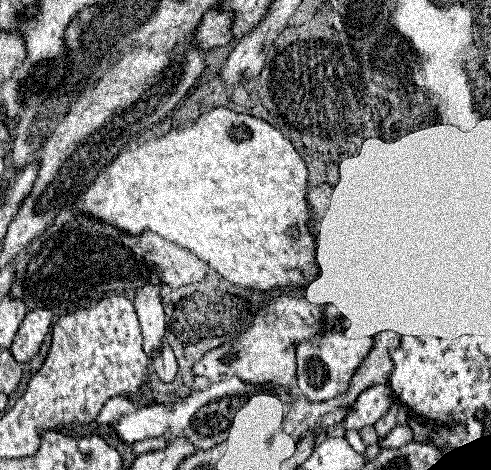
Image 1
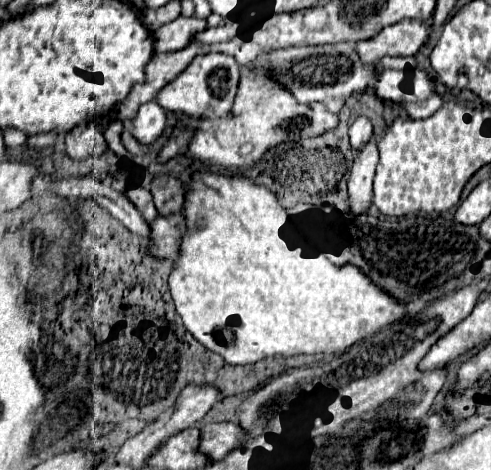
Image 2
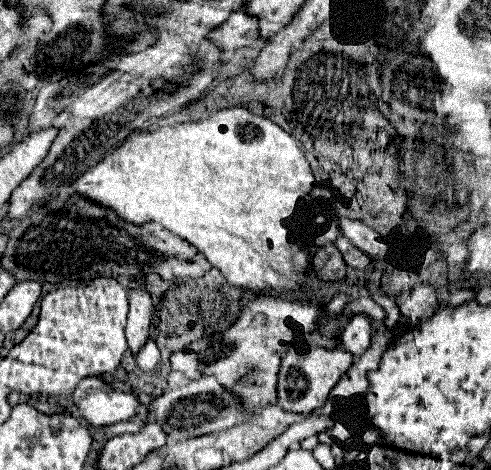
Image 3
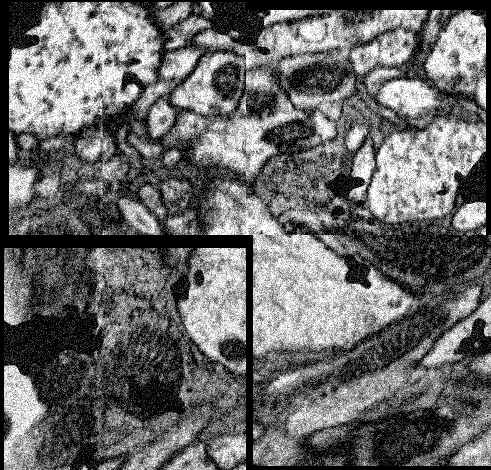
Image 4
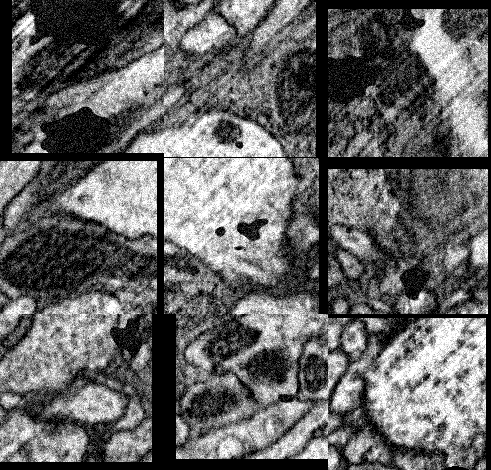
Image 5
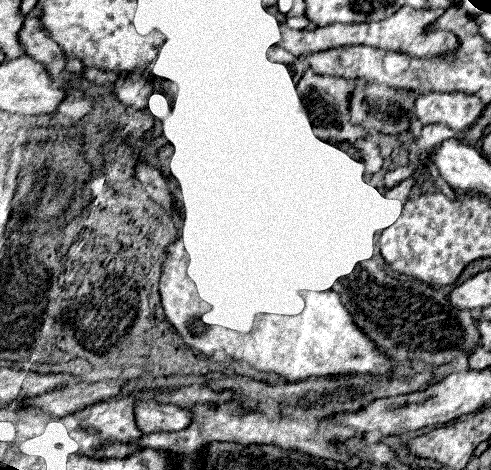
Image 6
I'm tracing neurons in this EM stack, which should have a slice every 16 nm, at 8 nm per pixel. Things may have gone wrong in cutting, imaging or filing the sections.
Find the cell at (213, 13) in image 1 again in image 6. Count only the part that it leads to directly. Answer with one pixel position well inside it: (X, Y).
(151, 417)

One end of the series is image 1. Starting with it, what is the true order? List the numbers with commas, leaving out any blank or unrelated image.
1, 2, 3, 4, 5, 6

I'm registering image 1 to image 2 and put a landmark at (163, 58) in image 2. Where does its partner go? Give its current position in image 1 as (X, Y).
(376, 380)

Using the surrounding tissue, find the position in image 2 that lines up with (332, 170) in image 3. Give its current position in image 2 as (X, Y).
(150, 286)

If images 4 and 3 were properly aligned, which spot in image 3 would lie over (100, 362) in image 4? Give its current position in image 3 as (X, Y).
(375, 100)

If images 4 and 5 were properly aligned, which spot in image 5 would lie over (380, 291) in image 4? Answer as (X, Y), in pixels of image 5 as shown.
(101, 205)

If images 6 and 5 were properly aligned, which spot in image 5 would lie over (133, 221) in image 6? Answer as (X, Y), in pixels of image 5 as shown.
(344, 197)

